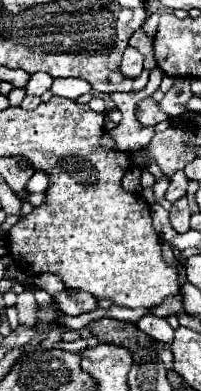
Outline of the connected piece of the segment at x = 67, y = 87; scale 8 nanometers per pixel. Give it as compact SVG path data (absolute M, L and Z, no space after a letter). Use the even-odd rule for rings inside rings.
M54 79L54 85L50 91L52 95L64 95L64 97L76 99L90 91L90 83L82 79Z

